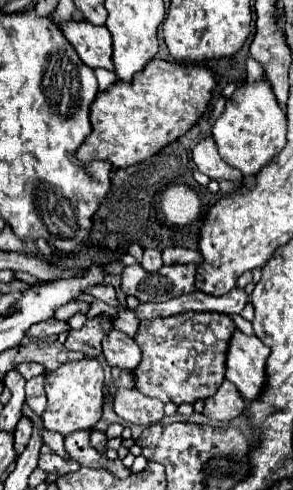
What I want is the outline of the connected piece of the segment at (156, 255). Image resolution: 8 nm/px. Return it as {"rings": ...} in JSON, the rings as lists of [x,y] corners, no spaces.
{"rings":[[[143,249],[141,267],[145,271],[157,271],[161,265],[163,265],[163,261],[161,261],[161,251],[159,249]]]}

